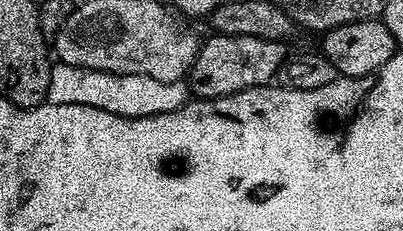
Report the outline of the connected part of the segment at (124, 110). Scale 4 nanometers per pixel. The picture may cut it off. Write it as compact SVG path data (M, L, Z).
M63 63L53 64L50 71L48 101L54 105L85 105L98 107L98 111L110 111L110 115L149 117L178 111L178 107L188 104L189 100L190 90L184 81L162 83L162 79L150 79L150 75L85 70Z

